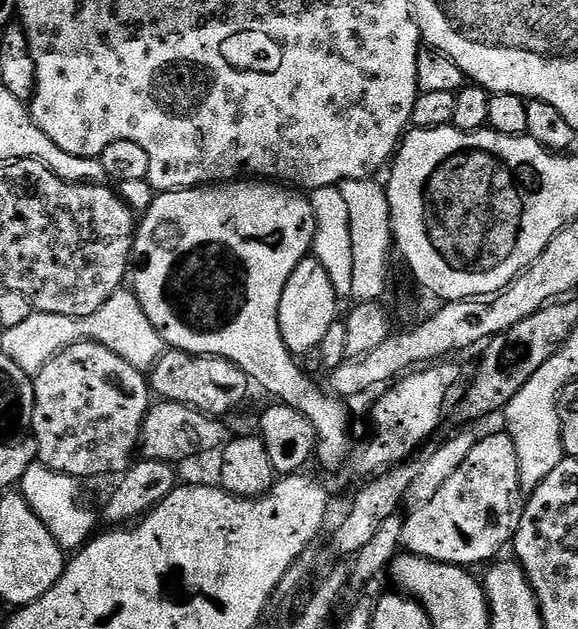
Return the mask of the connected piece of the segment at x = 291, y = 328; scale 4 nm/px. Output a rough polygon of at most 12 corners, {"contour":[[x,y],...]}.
{"contour":[[298,262],[282,290],[282,338],[292,353],[319,348],[337,323],[326,268]]}

